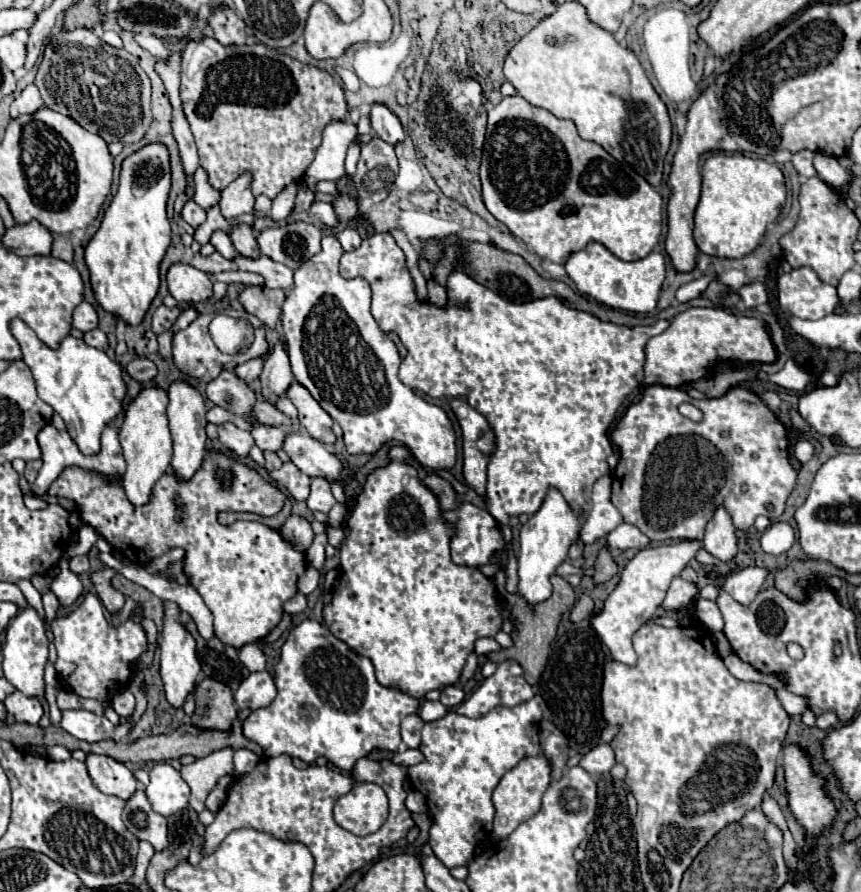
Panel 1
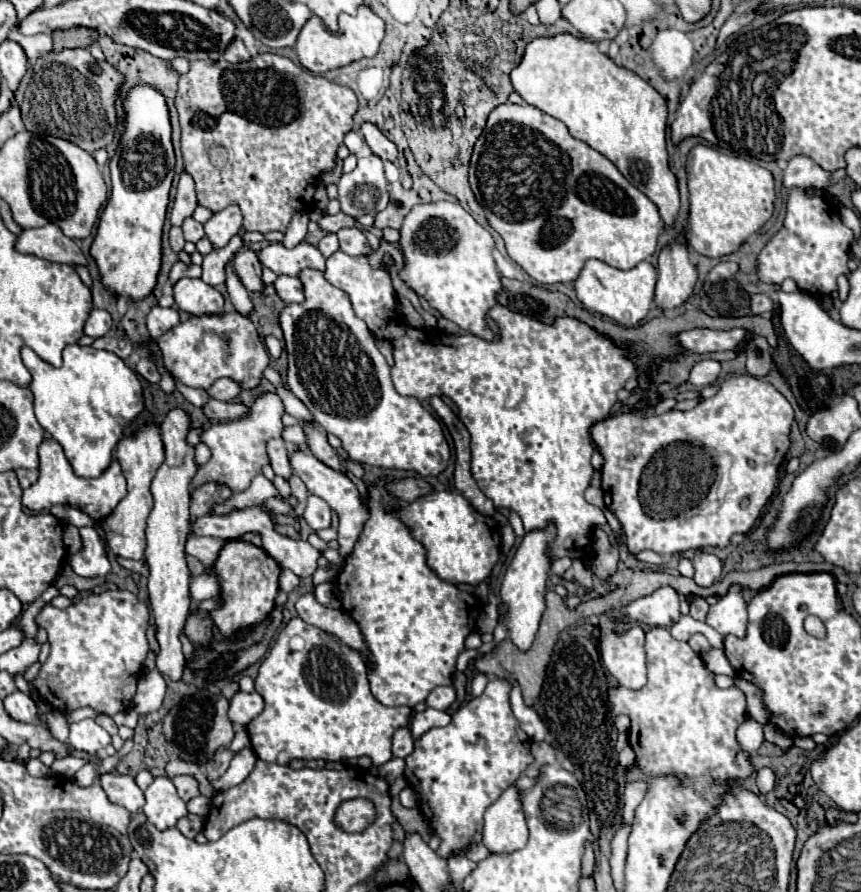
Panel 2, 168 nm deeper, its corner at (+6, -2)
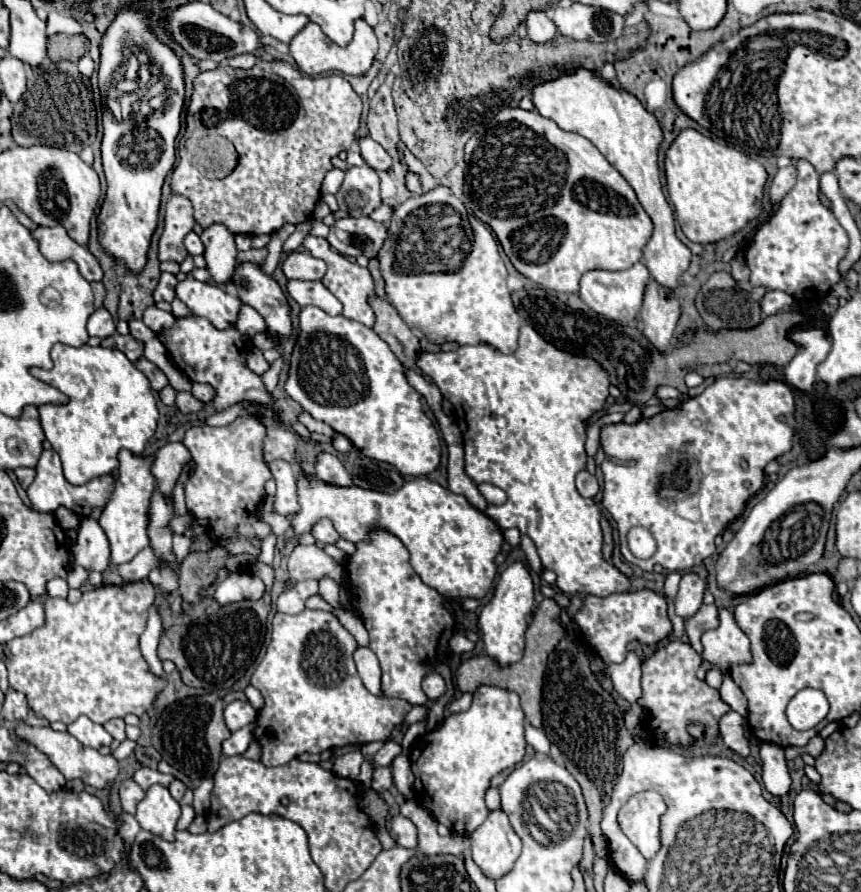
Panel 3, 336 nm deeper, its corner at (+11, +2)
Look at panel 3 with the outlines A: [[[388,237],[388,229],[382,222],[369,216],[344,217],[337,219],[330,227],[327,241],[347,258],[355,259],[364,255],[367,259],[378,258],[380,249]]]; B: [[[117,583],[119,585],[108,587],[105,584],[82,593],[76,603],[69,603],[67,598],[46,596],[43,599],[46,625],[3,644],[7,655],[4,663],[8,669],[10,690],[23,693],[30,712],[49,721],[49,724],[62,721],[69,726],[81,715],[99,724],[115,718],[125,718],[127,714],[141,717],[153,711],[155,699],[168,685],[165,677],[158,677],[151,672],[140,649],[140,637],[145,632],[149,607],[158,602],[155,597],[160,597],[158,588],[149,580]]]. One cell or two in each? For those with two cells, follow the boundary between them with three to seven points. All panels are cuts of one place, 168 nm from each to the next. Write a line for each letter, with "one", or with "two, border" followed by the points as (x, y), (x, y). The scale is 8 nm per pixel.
A: one
B: one

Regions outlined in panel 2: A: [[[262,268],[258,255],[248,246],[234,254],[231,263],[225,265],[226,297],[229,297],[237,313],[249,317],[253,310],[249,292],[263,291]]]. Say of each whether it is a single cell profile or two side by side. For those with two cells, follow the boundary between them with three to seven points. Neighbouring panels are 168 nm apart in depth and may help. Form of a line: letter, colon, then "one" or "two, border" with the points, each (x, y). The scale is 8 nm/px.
A: two, border (231, 263), (239, 278), (248, 292)

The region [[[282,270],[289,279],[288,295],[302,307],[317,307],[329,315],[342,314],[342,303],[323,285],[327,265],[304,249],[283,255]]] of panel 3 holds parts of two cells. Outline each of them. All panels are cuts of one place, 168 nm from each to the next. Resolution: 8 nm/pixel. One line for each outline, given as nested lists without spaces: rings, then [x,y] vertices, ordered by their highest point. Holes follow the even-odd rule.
[[[304,249],[283,255],[282,270],[289,280],[322,281],[327,265]]]
[[[289,280],[288,295],[302,307],[317,307],[329,315],[342,314],[342,303],[322,281]]]

